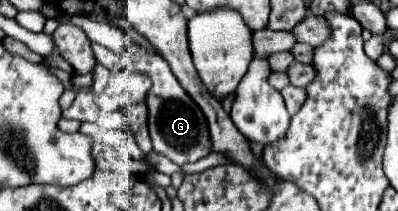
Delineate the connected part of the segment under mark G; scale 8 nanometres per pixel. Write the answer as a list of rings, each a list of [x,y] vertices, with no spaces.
[[[129,44],[121,56],[119,56],[119,64],[129,70],[135,70],[139,74],[145,74],[151,78],[153,86],[147,92],[145,104],[149,110],[149,134],[153,140],[153,150],[167,156],[171,162],[183,166],[189,162],[197,162],[199,158],[207,156],[211,152],[211,142],[209,142],[209,130],[207,130],[207,120],[201,112],[201,108],[191,100],[191,96],[181,88],[181,84],[177,82],[177,78],[173,76],[169,64],[165,64],[165,60],[141,46],[141,44]]]

